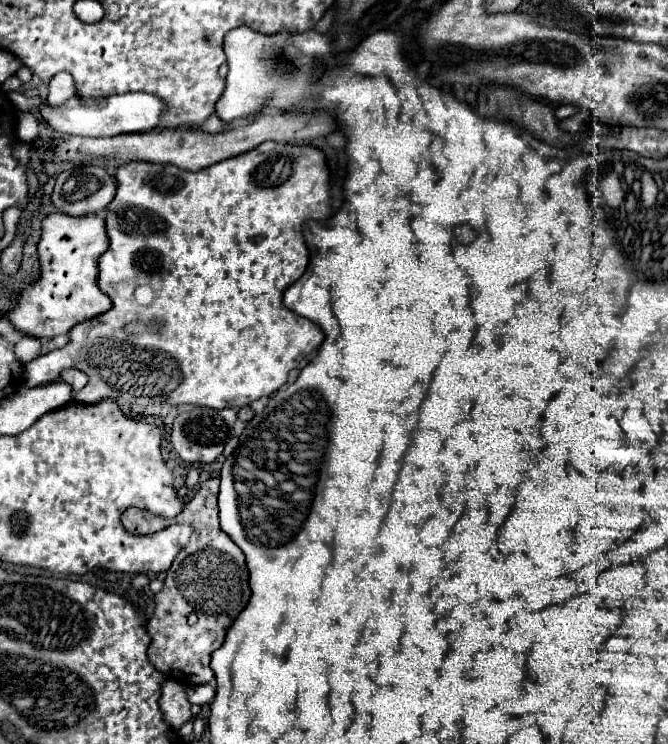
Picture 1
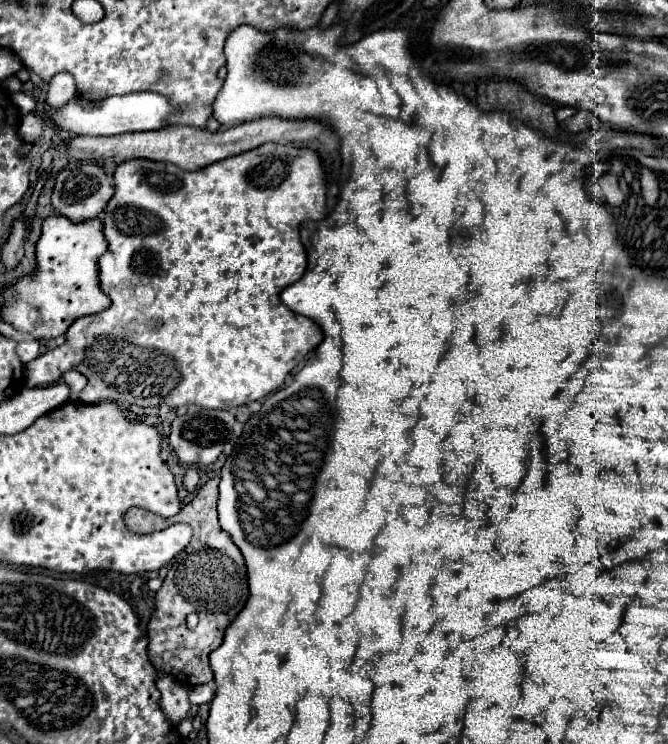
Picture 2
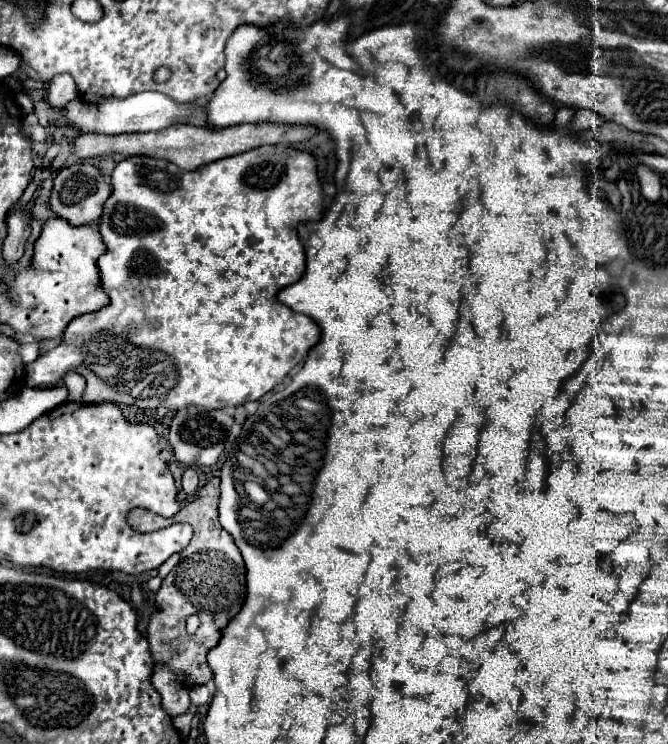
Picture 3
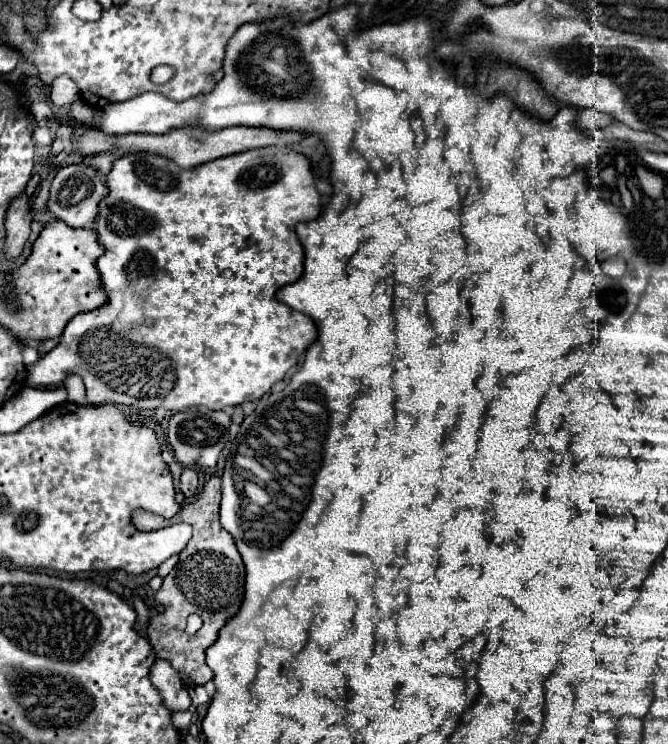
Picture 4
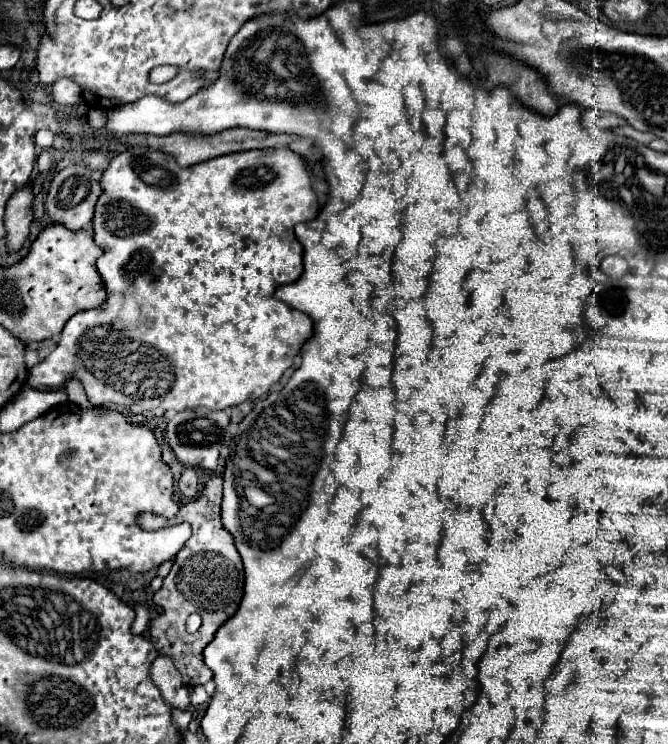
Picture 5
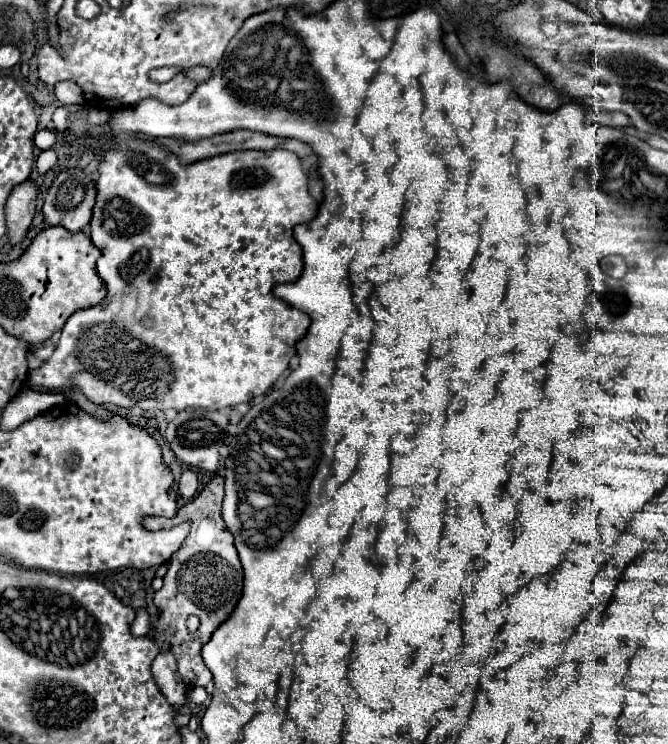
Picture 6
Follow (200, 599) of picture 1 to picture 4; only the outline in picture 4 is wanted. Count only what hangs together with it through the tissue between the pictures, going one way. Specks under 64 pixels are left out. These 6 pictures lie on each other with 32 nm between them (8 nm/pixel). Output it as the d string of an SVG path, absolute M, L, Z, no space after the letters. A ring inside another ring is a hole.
M212 476L198 498L190 504L184 504L174 518L162 518L152 512L134 512L132 522L140 530L160 530L172 526L176 522L188 522L194 528L194 534L182 554L178 554L178 564L164 578L162 588L156 592L154 600L162 606L162 612L156 614L148 624L148 640L158 658L172 660L172 666L180 674L186 686L200 686L212 680L212 670L204 662L204 650L218 638L218 630L240 610L244 596L244 564L236 550L232 536L222 528L218 520L222 498L222 480ZM188 614L200 614L204 620L202 628L194 634L186 634L186 618Z

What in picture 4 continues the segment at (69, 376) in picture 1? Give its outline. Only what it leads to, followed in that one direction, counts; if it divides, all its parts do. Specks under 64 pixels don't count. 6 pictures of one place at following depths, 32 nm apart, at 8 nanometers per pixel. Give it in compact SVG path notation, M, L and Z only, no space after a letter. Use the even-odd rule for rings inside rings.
M68 376L64 380L64 388L68 390L68 400L74 402L74 404L80 404L80 406L88 406L86 402L86 394L84 394L84 384L82 384L82 378L80 376Z

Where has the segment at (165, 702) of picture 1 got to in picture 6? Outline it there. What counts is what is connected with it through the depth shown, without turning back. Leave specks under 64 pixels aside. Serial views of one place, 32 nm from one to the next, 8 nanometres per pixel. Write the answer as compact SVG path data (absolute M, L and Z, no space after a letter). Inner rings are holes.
M160 652L152 664L152 674L156 678L156 684L160 686L162 694L168 698L168 702L174 704L186 704L186 684L182 676L178 674L176 656L172 652Z

